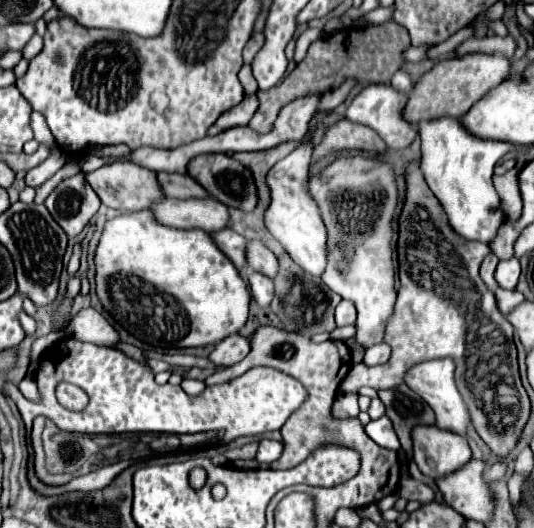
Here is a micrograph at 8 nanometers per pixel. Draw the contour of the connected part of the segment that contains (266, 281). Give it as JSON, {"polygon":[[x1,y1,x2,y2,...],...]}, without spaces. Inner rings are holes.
{"polygon":[[253,272,249,276,249,288,259,306,269,306,269,302,273,300,273,280,271,278,267,278,265,274]]}

